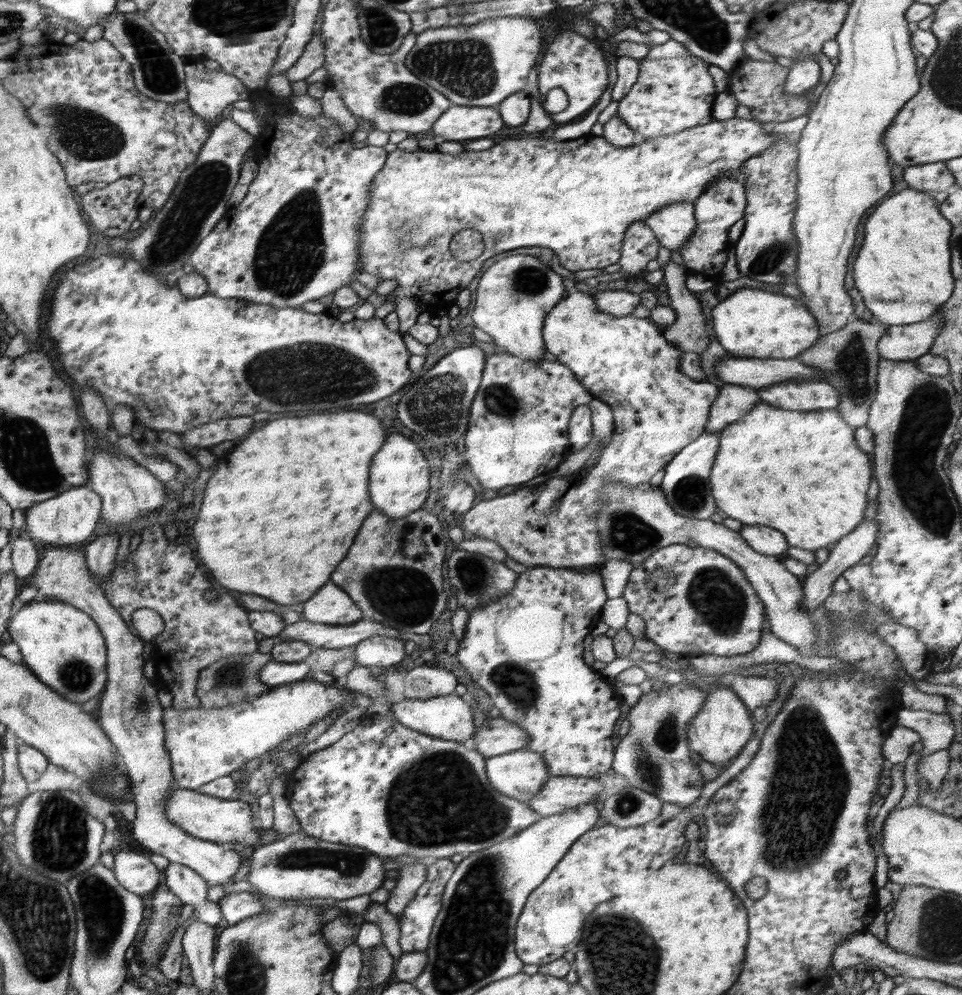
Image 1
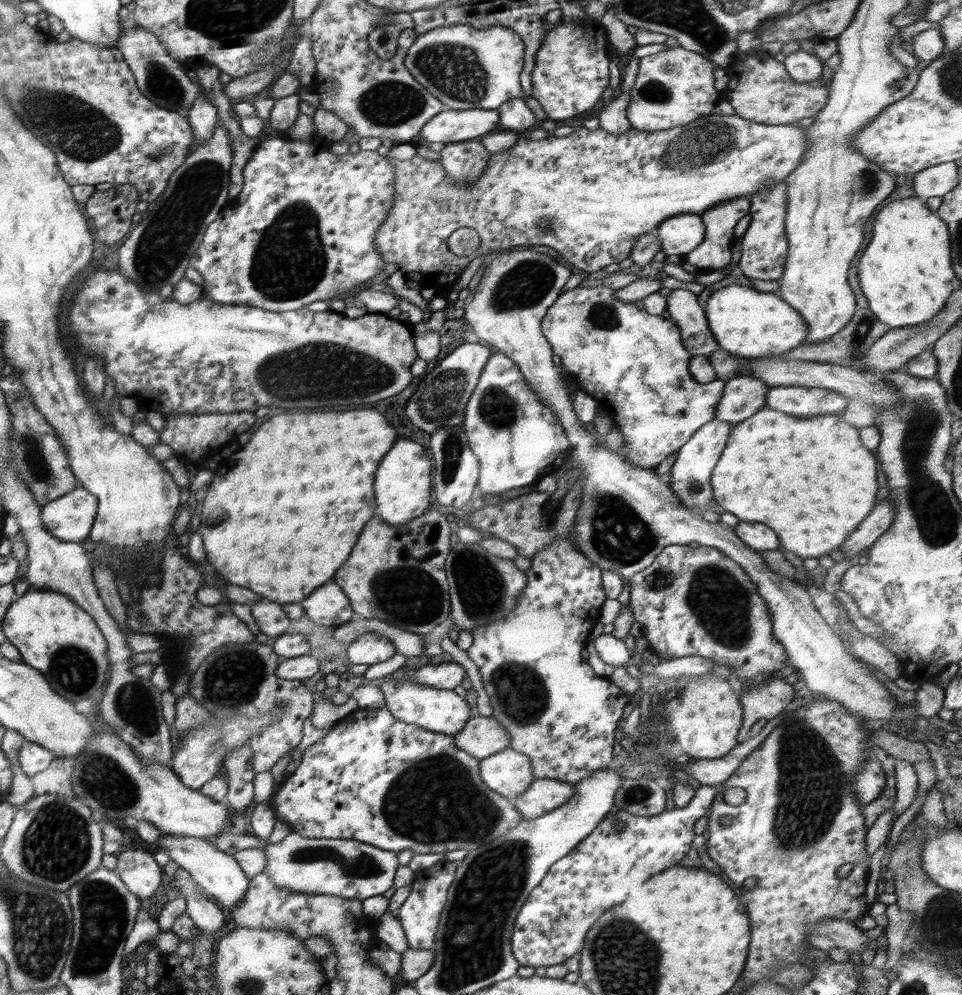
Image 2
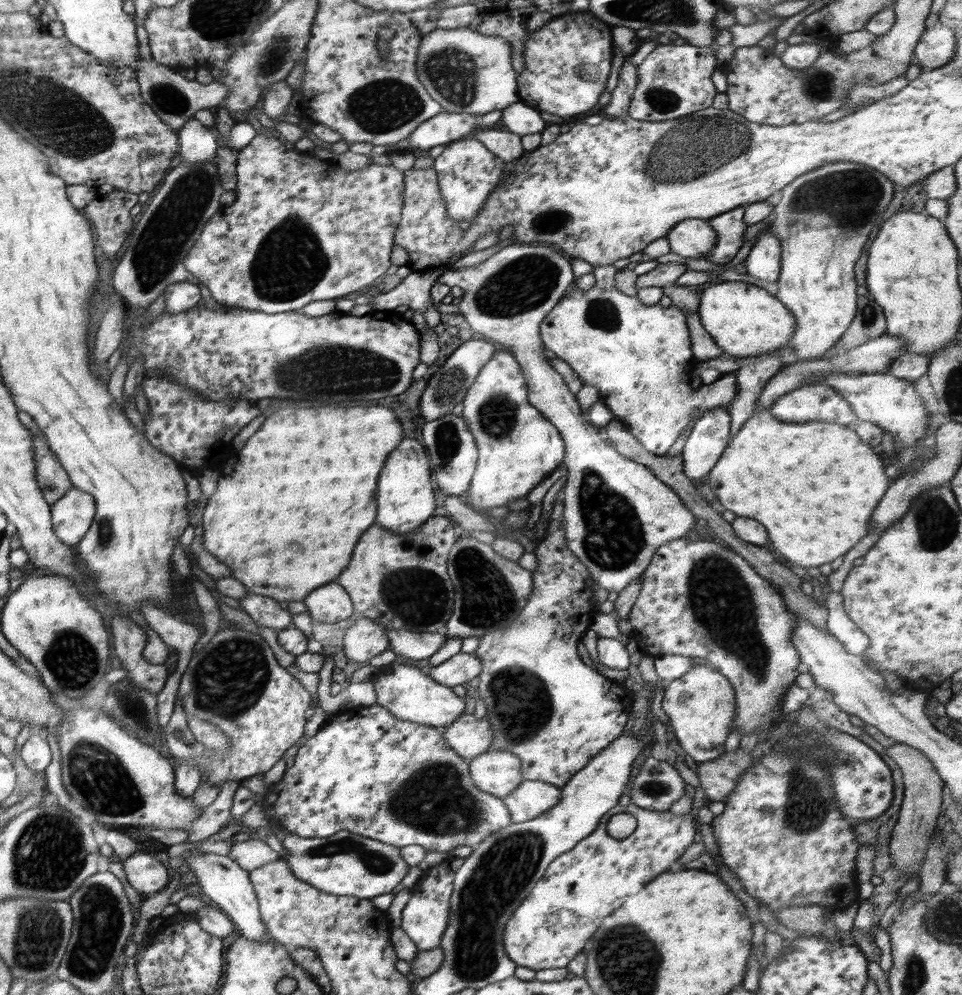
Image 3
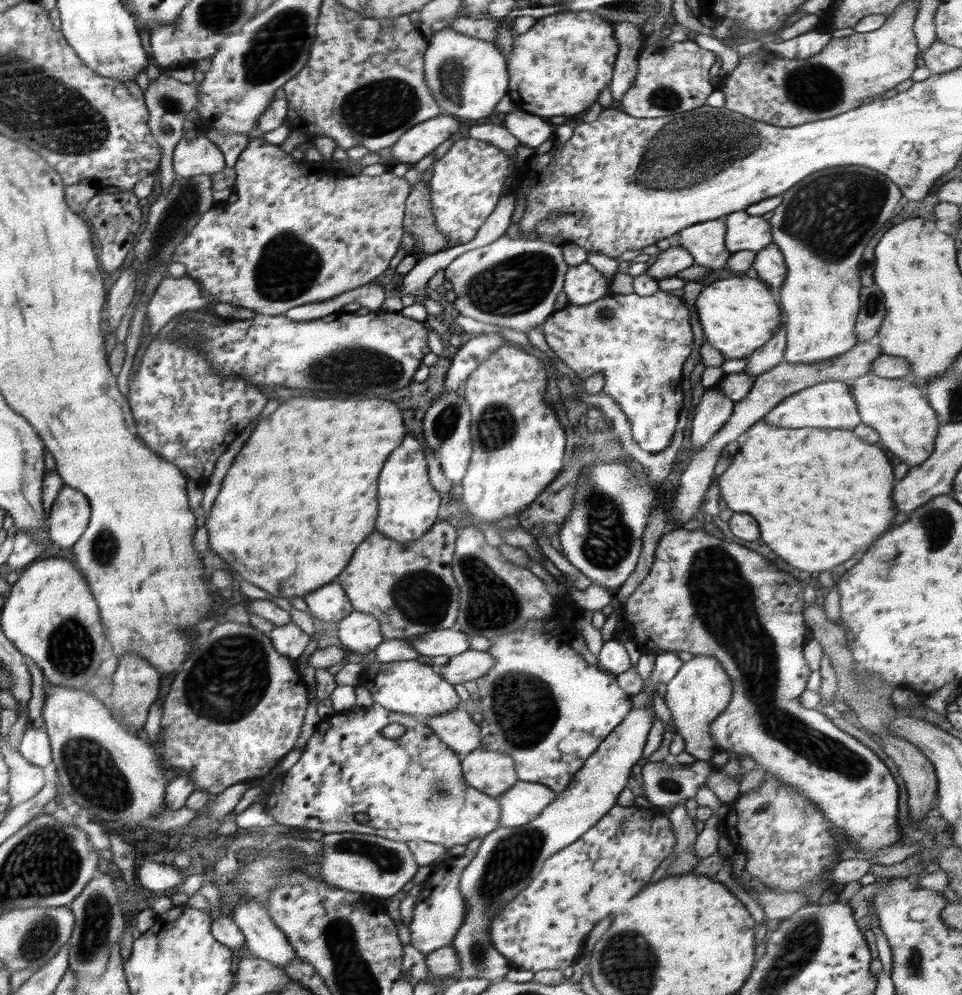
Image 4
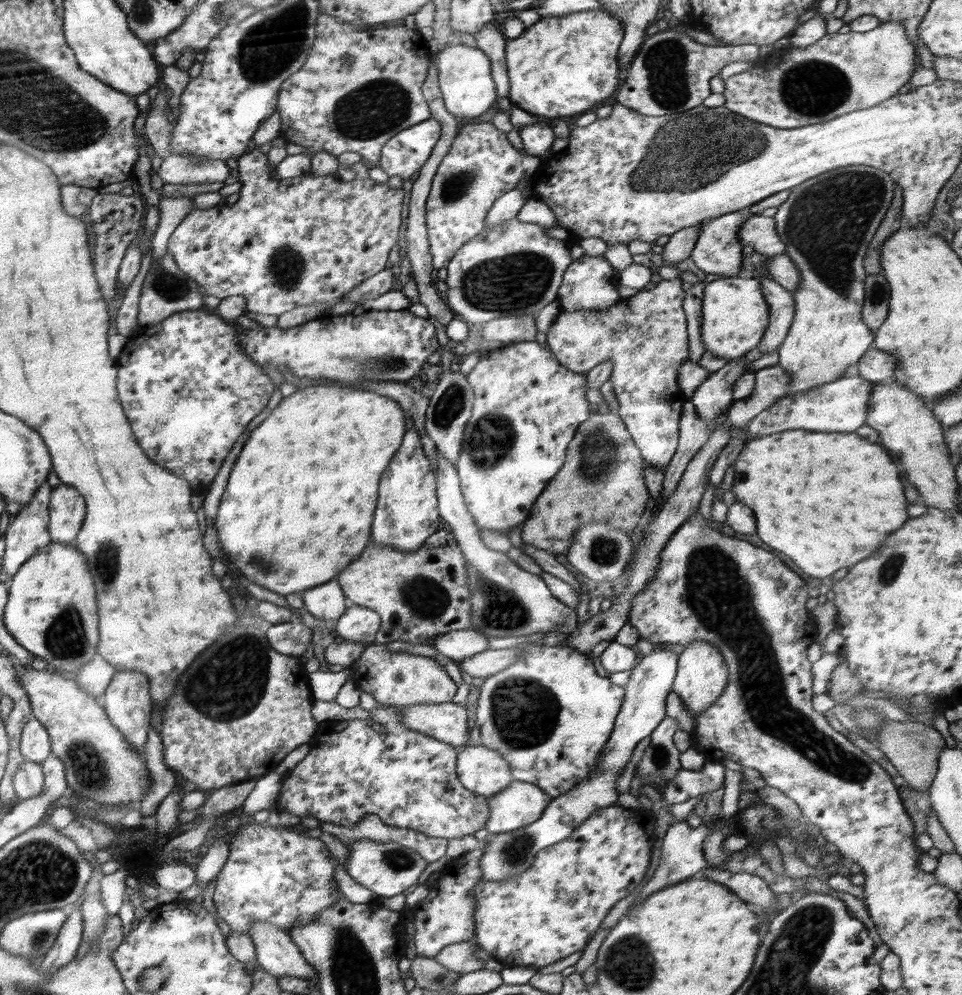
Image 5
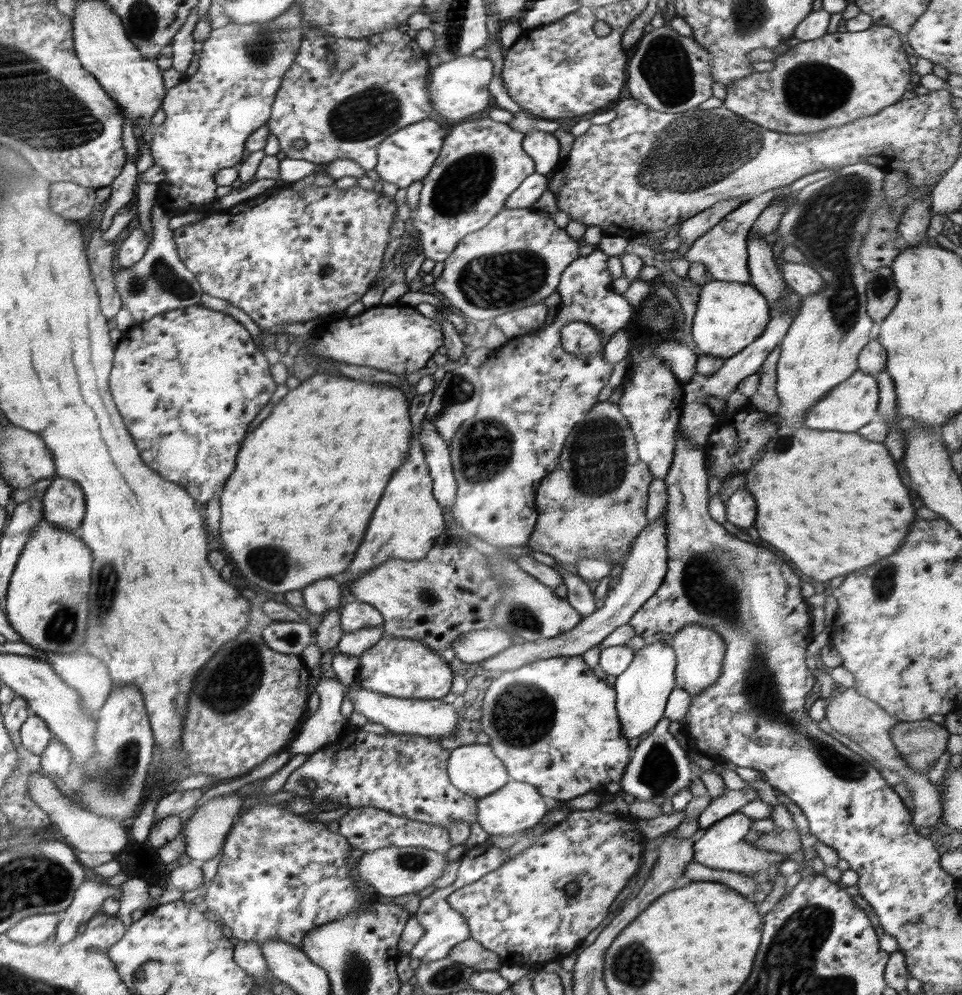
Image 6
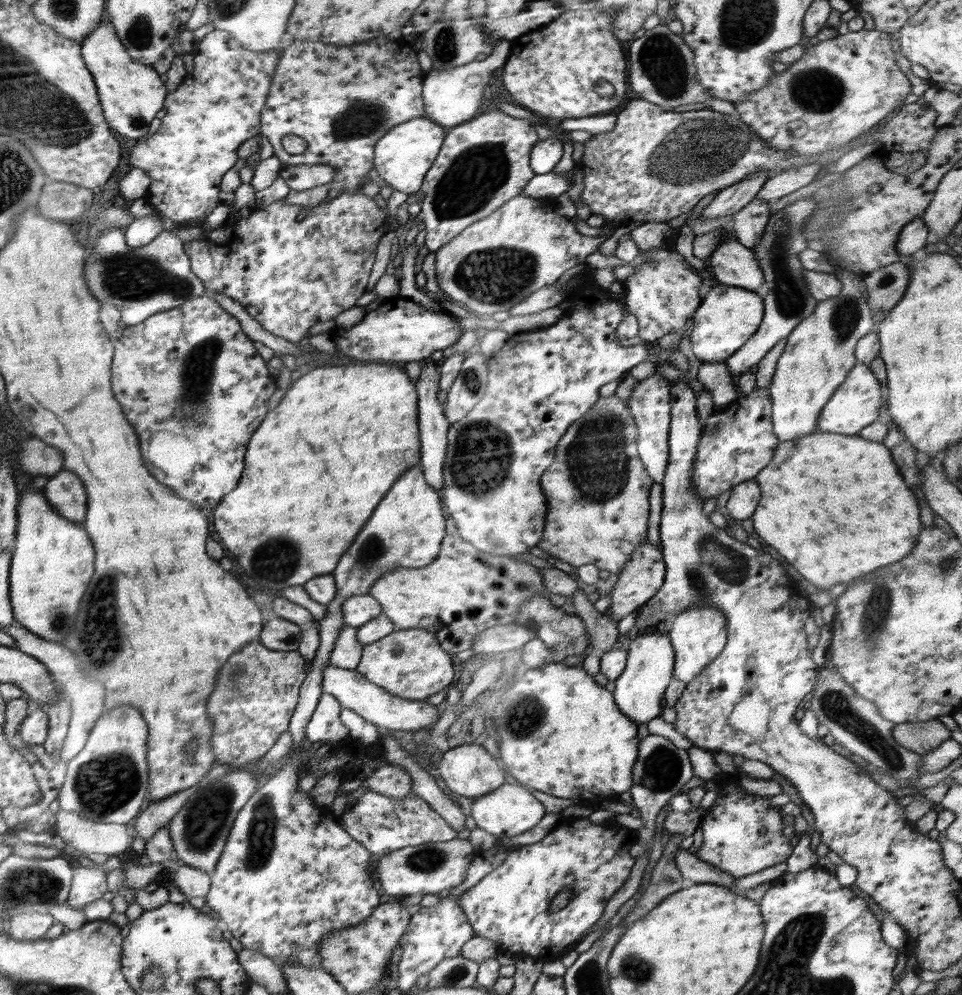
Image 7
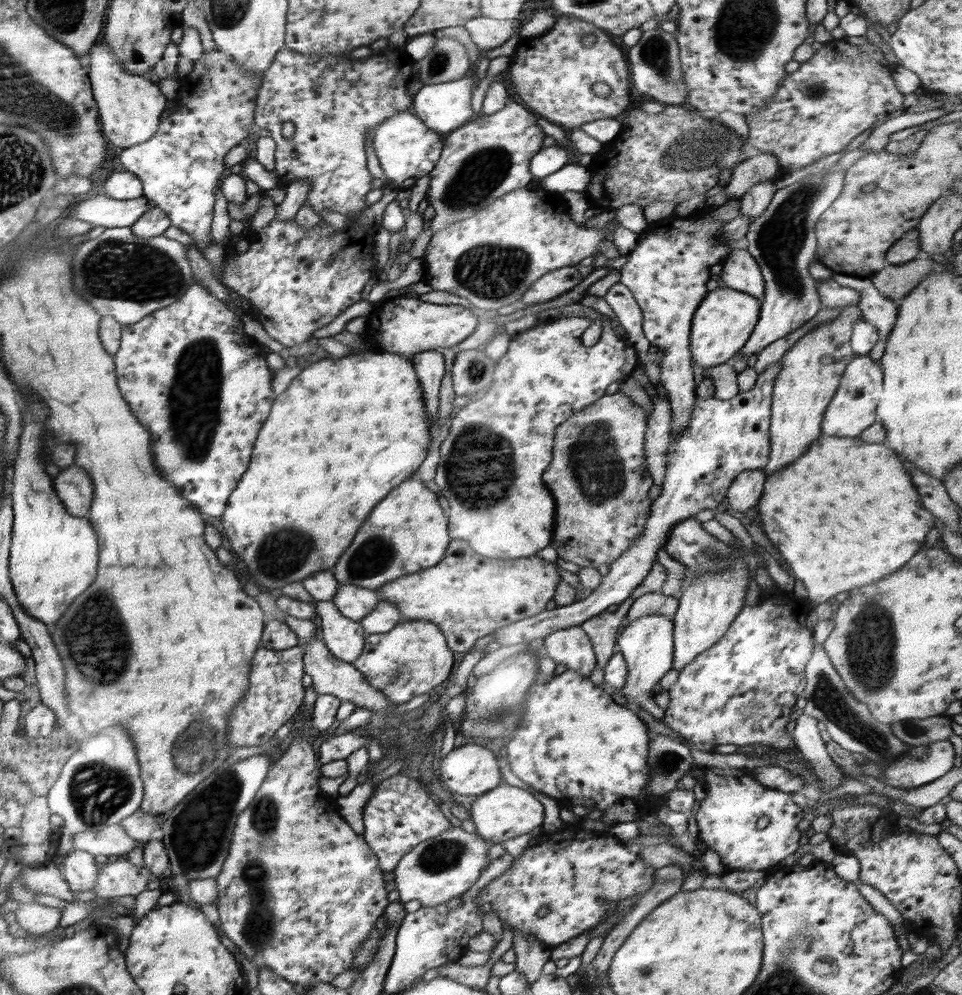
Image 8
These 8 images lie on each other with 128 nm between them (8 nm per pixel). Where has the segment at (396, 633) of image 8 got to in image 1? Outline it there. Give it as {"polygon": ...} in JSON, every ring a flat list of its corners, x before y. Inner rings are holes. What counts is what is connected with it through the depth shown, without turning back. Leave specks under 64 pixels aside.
{"polygon":[[455,692,430,699,404,699,392,701,390,714,394,721,408,725,412,730,422,734,446,740,464,743,476,732,473,722,472,707,467,697,461,697]]}

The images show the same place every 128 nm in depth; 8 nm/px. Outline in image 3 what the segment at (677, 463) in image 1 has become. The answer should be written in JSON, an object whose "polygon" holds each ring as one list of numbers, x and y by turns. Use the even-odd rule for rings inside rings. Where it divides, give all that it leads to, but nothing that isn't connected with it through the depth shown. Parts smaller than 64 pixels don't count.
{"polygon":[[718,405,695,422,683,451,684,475,705,489,705,478,722,456,730,440,731,418,725,405]]}

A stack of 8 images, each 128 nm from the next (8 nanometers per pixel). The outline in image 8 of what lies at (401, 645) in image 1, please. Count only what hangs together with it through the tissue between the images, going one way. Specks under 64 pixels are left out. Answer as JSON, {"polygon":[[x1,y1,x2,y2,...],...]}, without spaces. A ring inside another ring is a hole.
{"polygon":[[352,584,339,585,333,602,343,616,354,622,360,622,378,604,377,591,368,590]]}

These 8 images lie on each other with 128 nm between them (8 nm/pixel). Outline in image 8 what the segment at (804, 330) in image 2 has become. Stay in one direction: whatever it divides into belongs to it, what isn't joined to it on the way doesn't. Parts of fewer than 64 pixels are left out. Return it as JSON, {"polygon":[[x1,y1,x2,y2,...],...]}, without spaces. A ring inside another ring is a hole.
{"polygon":[[728,287,710,291,694,311,690,327,690,350,693,362,704,369,734,359,750,338,760,316,758,298]]}

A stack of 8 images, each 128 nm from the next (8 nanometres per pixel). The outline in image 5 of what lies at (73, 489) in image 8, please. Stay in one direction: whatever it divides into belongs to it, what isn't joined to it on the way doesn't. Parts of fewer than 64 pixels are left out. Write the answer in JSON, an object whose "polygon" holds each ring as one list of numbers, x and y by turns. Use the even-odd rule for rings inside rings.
{"polygon":[[68,484,52,488,49,501,49,536,58,543,73,543,84,525,88,507,85,498]]}

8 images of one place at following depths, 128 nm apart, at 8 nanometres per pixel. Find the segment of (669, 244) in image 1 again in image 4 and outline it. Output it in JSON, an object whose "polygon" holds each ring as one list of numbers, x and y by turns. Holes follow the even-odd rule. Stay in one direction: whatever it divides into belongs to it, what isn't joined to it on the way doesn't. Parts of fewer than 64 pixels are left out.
{"polygon":[[726,217,686,226,678,233,678,245,690,252,694,264,706,266,713,271,726,269]]}

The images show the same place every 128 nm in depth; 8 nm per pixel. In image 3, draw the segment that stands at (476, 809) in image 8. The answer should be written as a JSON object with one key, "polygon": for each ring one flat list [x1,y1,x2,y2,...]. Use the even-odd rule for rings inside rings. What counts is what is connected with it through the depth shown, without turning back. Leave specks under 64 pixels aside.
{"polygon":[[522,781,502,800,510,811,512,823,532,820,554,807,562,799,561,787,544,781]]}

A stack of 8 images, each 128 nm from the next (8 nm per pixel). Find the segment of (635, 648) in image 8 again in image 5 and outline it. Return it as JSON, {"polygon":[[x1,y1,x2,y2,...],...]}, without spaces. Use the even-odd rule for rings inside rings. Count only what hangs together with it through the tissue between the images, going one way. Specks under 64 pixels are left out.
{"polygon":[[667,649,652,650,648,655,639,656,624,686,624,701,612,734,604,744,599,766,590,774,588,780,580,782,574,790,552,798,536,822,518,830,491,834,480,859,481,878,484,881,514,880,514,877,522,875,522,871,532,866,534,857,538,856,542,849,566,839,592,812,600,807,617,804,619,793,616,790,616,782,624,770,622,767,630,761,638,742,650,735,660,721,666,718,666,696,672,691,678,657,678,654]]}

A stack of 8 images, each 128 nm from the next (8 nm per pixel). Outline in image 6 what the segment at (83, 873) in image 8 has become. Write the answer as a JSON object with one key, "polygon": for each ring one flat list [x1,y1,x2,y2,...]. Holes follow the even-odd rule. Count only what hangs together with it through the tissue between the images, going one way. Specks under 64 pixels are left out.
{"polygon":[[93,876,86,879,74,893,74,900,68,909,62,911,63,919,57,926,55,940,58,943,68,943,78,934,81,924,87,922,101,908,104,900,117,894,118,888,96,881]]}

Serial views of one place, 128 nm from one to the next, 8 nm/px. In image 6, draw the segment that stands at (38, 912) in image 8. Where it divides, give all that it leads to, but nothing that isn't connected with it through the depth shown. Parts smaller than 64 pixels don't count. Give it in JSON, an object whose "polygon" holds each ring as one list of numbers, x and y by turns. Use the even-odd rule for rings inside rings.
{"polygon":[[35,914,18,921,7,930,8,937,26,945,38,945,57,930,57,914]]}

